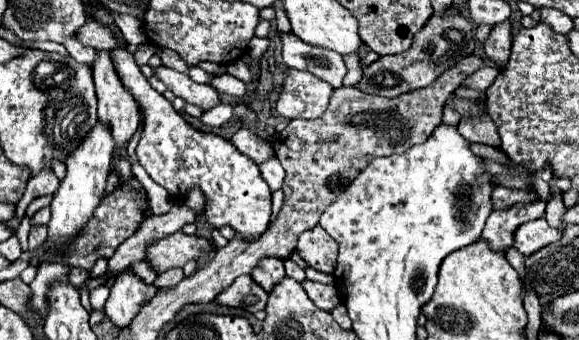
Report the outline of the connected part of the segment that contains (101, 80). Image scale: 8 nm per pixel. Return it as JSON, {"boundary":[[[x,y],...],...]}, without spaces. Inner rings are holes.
{"boundary":[[[102,50],[98,60],[92,64],[92,74],[98,96],[98,118],[110,128],[112,138],[116,140],[116,150],[126,148],[140,124],[138,106],[116,76],[110,54],[106,50]]]}

